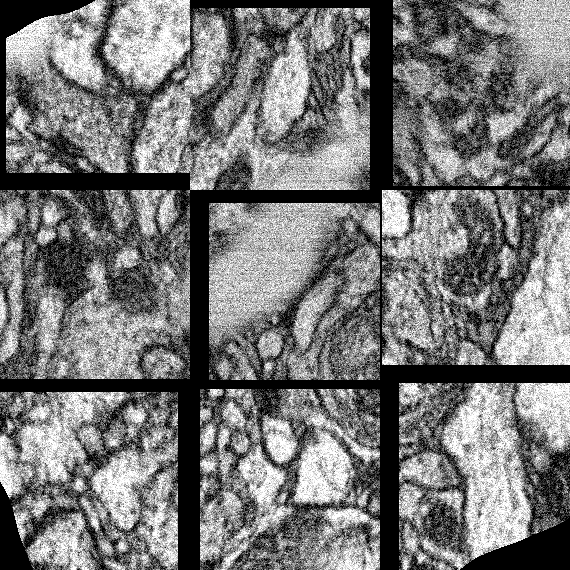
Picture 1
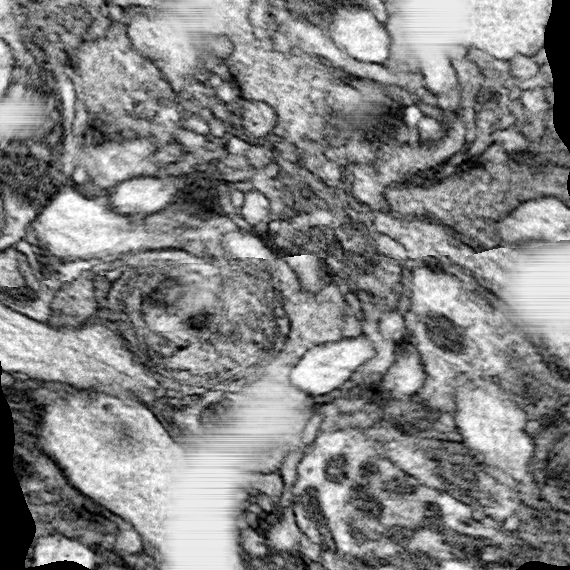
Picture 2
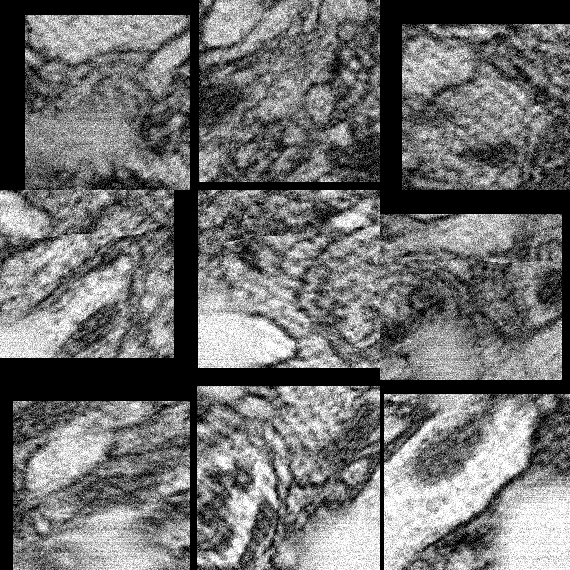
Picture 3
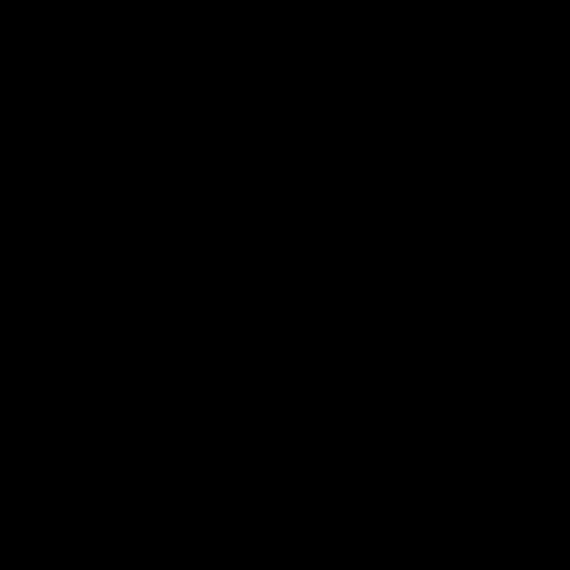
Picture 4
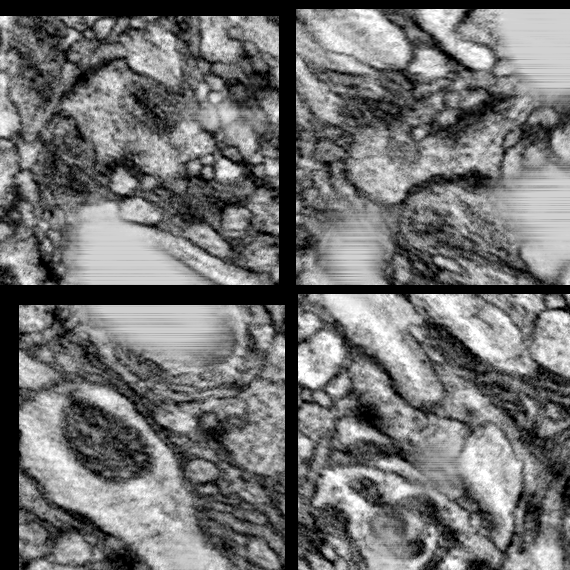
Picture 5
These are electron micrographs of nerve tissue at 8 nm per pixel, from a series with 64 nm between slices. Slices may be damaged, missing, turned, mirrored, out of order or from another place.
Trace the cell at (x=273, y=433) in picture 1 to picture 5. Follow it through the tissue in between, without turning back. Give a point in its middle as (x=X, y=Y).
(x=137, y=210)

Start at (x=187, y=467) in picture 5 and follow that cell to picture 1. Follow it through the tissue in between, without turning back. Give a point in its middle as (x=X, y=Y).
(x=507, y=259)

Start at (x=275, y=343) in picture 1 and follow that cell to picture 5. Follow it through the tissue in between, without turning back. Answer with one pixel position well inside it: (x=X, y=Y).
(x=235, y=217)

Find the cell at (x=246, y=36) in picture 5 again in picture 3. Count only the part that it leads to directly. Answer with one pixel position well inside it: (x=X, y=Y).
(x=276, y=20)

